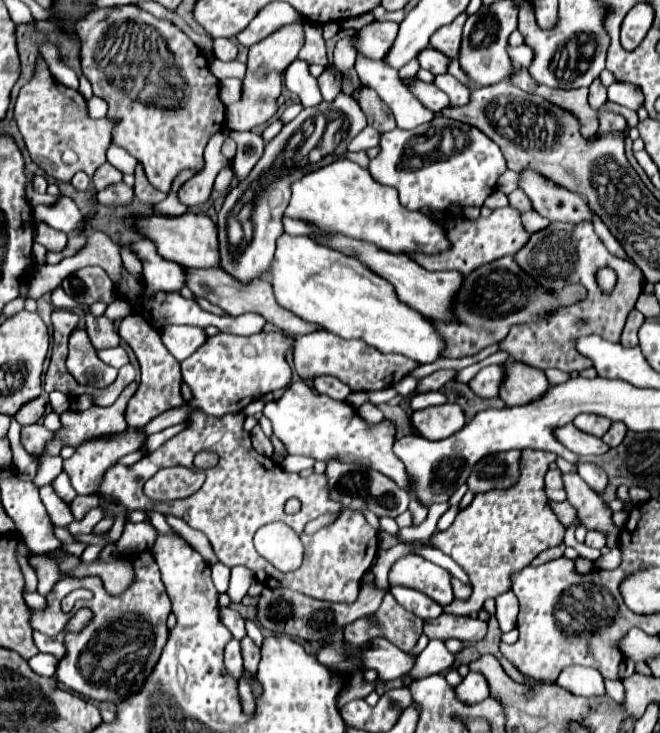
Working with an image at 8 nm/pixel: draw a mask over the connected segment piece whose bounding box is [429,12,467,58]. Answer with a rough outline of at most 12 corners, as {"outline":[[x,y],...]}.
{"outline":[[467,14],[431,36],[431,46],[447,58],[457,58]]}

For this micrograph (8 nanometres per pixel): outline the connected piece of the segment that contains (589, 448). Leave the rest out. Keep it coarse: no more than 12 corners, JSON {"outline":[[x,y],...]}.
{"outline":[[573,424],[555,436],[577,456],[601,456],[609,446]]}

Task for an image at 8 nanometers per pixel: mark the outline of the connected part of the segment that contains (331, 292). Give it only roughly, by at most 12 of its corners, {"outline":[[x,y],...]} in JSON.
{"outline":[[311,238],[277,240],[283,308],[419,364],[447,348],[389,282]]}

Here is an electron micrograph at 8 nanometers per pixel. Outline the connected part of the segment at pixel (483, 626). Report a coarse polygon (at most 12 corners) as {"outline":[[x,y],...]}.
{"outline":[[441,614],[427,620],[429,638],[479,642],[487,622],[471,616]]}

